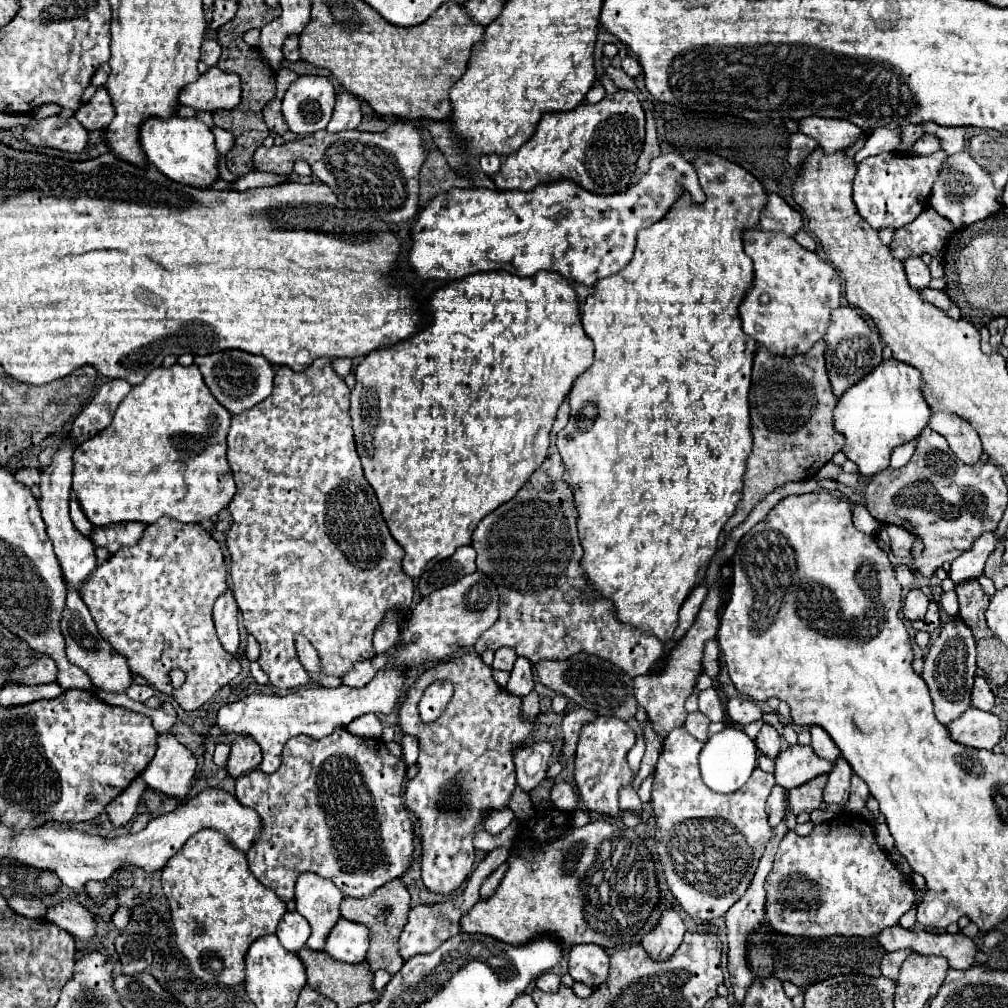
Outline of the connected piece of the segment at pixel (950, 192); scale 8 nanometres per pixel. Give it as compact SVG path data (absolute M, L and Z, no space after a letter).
M964 146L960 152L946 158L942 164L940 176L936 178L932 192L930 192L930 206L946 218L954 228L966 228L978 220L984 220L1004 208L1002 202L1002 188L996 188L992 184L992 176L988 170L984 170L974 158L968 146Z

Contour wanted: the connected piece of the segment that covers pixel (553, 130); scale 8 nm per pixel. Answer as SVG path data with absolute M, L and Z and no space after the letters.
M618 90L614 94L608 94L598 104L582 102L570 112L542 116L542 122L538 124L538 130L534 132L534 136L520 150L508 154L502 160L500 172L490 178L494 180L498 190L532 190L540 184L568 178L594 194L602 194L602 196L616 194L628 188L636 168L638 154L642 152L642 142L644 142L644 110L638 98L634 96L634 92Z

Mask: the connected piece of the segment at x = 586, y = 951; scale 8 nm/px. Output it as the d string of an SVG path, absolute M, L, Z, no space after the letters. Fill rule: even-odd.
M578 944L568 954L568 974L590 988L600 986L608 978L608 954L594 944Z

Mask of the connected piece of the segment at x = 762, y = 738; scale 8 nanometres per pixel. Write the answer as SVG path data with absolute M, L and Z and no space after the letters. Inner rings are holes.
M764 726L756 738L756 746L760 750L760 754L768 756L768 758L776 758L780 754L780 736L772 726Z

